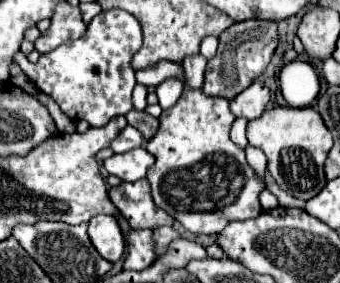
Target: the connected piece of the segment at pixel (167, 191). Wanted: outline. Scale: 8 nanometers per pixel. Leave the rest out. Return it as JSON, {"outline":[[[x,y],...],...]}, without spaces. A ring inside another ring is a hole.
{"outline":[[[184,86],[179,101],[161,113],[159,131],[147,143],[147,151],[155,157],[155,165],[147,171],[155,205],[167,211],[191,233],[217,235],[227,223],[257,217],[263,213],[259,193],[265,189],[265,181],[249,167],[245,151],[229,139],[229,131],[235,117],[229,111],[229,101],[223,97],[209,97],[201,89]]]}

